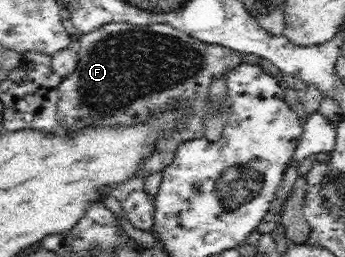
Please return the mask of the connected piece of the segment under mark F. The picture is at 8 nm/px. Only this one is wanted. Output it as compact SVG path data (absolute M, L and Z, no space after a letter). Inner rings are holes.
M109 22L89 34L81 34L75 47L77 68L58 86L56 114L69 134L85 126L129 126L133 122L145 122L163 112L159 108L173 108L175 104L191 108L189 120L156 142L152 155L141 163L138 173L128 181L110 186L111 194L119 200L130 223L145 232L151 231L155 195L145 190L145 178L165 170L182 141L204 137L209 84L215 78L225 77L241 63L243 54L220 44L201 42L167 23L141 26Z

